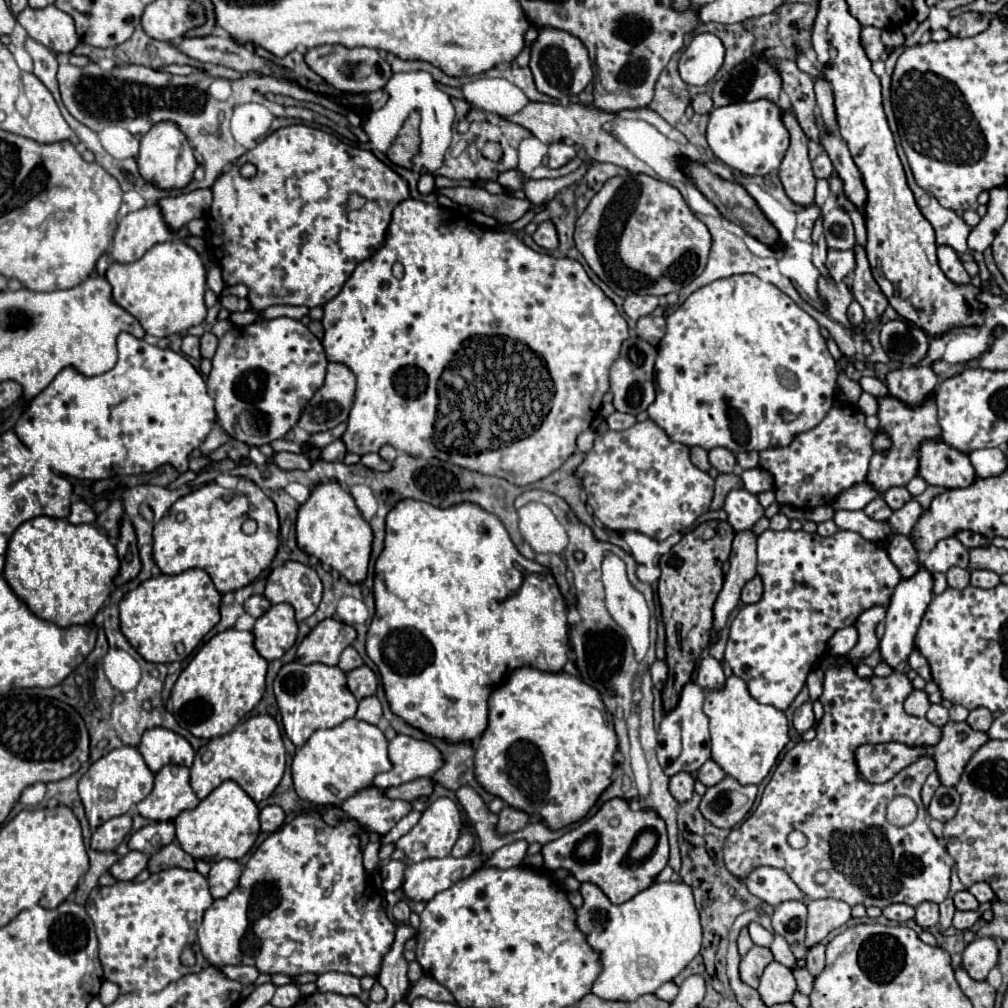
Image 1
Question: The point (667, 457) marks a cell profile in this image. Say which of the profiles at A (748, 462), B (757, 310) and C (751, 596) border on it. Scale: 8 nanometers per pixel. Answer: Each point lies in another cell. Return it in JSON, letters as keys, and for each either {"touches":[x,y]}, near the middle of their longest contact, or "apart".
{"A":"apart","B":{"touches":[667,434]},"C":"apart"}

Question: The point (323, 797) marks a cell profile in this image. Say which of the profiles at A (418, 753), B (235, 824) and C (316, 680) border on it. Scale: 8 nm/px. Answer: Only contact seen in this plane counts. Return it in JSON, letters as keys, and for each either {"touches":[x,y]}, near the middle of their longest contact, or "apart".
{"A":{"touches":[390,762]},"B":"apart","C":{"touches":[325,727]}}

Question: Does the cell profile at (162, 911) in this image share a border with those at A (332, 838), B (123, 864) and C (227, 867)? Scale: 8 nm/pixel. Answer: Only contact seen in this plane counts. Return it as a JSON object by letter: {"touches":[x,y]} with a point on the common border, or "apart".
{"A":{"touches":[197,933]},"B":{"touches":[124,880]},"C":{"touches":[209,888]}}

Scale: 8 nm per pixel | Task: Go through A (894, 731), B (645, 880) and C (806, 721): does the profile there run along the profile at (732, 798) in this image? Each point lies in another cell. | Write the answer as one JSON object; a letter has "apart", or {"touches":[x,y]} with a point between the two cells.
{"A":{"touches":[738,823]},"B":"apart","C":"apart"}

